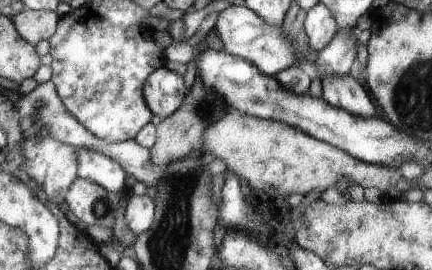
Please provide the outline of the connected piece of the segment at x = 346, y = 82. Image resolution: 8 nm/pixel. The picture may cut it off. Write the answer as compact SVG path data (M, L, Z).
M350 74L344 77L326 75L321 81L323 91L322 99L332 107L339 107L352 115L363 116L364 119L376 119L378 111L372 103L368 91L364 89L357 79Z

